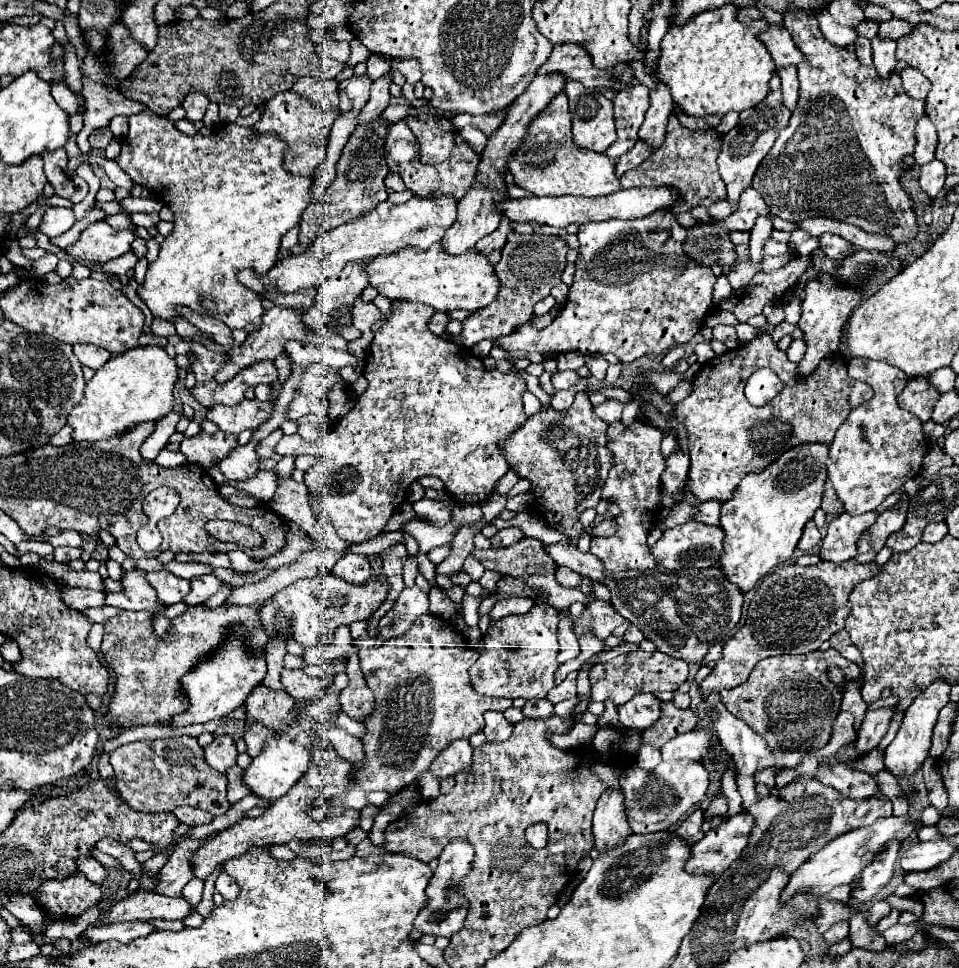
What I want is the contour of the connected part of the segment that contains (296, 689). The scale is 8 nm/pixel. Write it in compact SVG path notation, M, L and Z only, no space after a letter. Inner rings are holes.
M282 670L282 684L286 692L296 700L314 700L316 694L330 684L328 678L310 678L304 674L304 670Z

